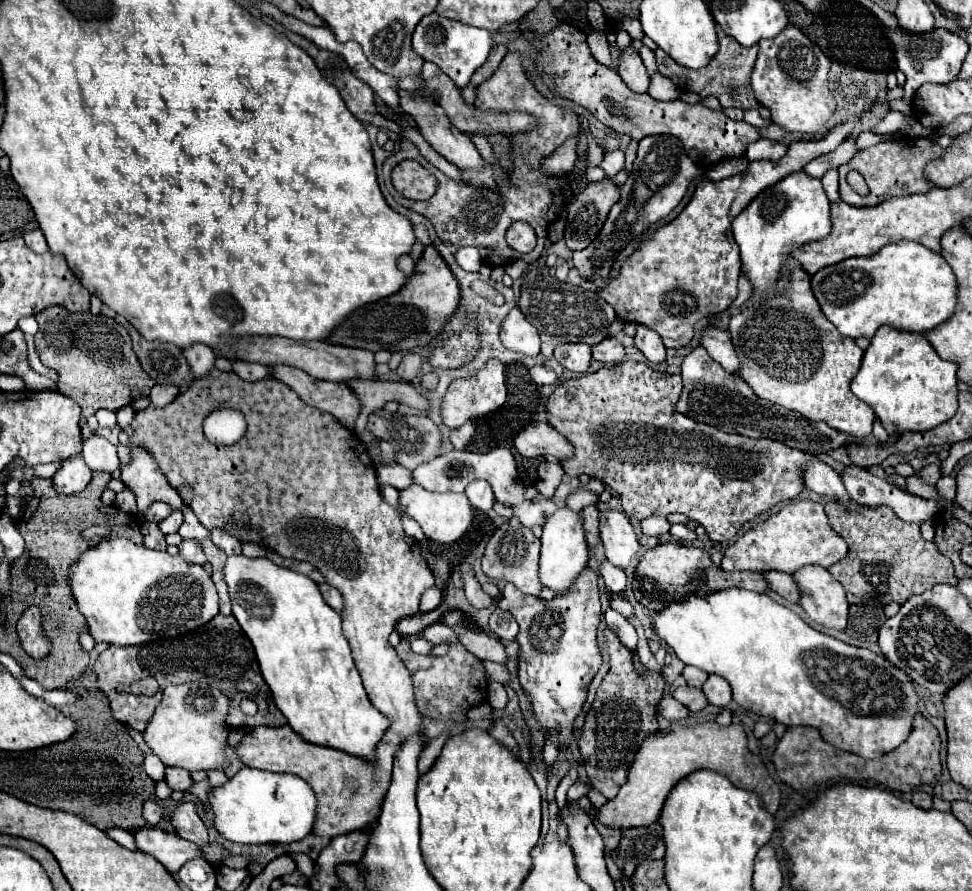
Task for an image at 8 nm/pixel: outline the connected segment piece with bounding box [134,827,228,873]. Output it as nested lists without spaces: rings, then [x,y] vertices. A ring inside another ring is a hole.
[[[142,827],[134,831],[134,843],[138,851],[156,857],[170,873],[176,873],[186,861],[194,857],[204,857],[214,865],[220,865],[222,859],[228,857],[220,845],[206,845],[204,849],[198,849],[194,843],[174,833],[164,833],[156,827]]]

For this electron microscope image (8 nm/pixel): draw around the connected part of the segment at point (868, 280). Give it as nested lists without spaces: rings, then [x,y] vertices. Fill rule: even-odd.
[[[914,241],[888,243],[870,257],[852,257],[810,277],[812,293],[828,321],[846,337],[874,337],[880,325],[926,333],[956,309],[956,279],[942,255]]]

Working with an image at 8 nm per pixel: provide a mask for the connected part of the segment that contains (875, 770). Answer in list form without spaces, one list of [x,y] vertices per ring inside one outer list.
[[[914,715],[912,731],[904,743],[900,743],[894,751],[882,755],[876,761],[866,761],[854,753],[844,753],[826,741],[822,741],[820,733],[806,727],[788,727],[780,743],[776,745],[776,751],[772,755],[772,763],[776,767],[778,777],[792,785],[800,793],[810,793],[812,783],[822,783],[826,779],[848,779],[848,781],[860,781],[860,779],[872,779],[880,785],[890,787],[892,791],[910,793],[914,787],[920,787],[924,783],[932,783],[940,777],[940,737],[936,727],[922,715]]]

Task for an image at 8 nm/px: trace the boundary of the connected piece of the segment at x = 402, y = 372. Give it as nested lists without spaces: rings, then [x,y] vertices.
[[[408,353],[408,355],[402,359],[402,363],[398,365],[396,373],[398,373],[400,379],[412,381],[412,379],[420,373],[420,365],[422,365],[422,357],[416,355],[416,353]]]

